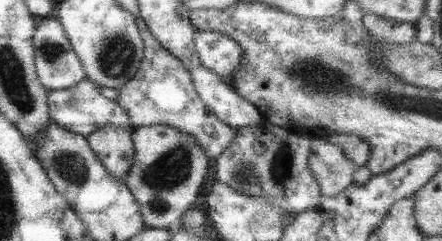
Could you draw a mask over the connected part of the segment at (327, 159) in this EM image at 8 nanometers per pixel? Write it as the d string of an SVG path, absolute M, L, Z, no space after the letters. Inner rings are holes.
M314 138L309 149L309 167L319 183L322 196L334 197L344 191L353 180L357 179L356 166L346 157L346 154L330 139Z

